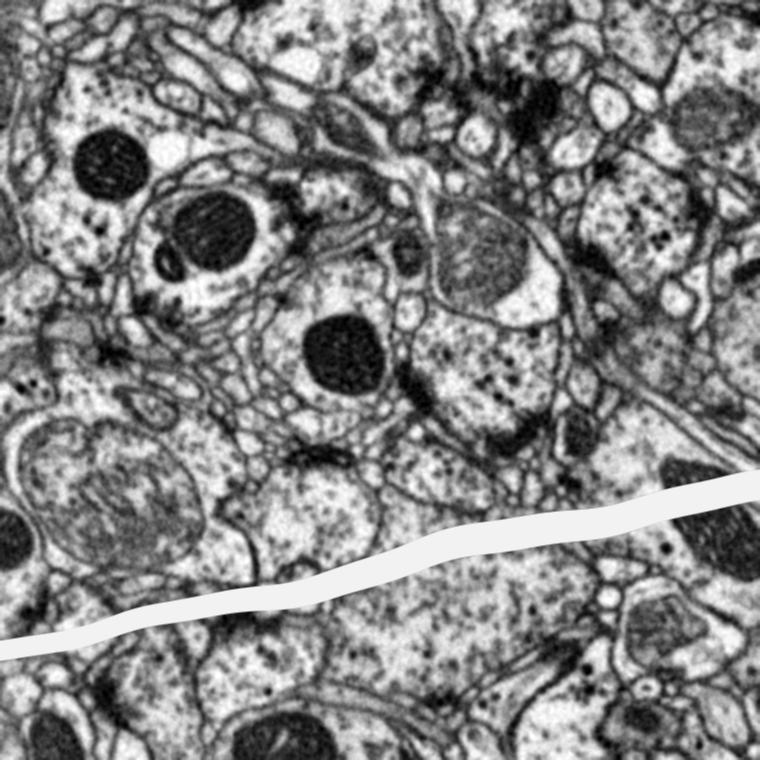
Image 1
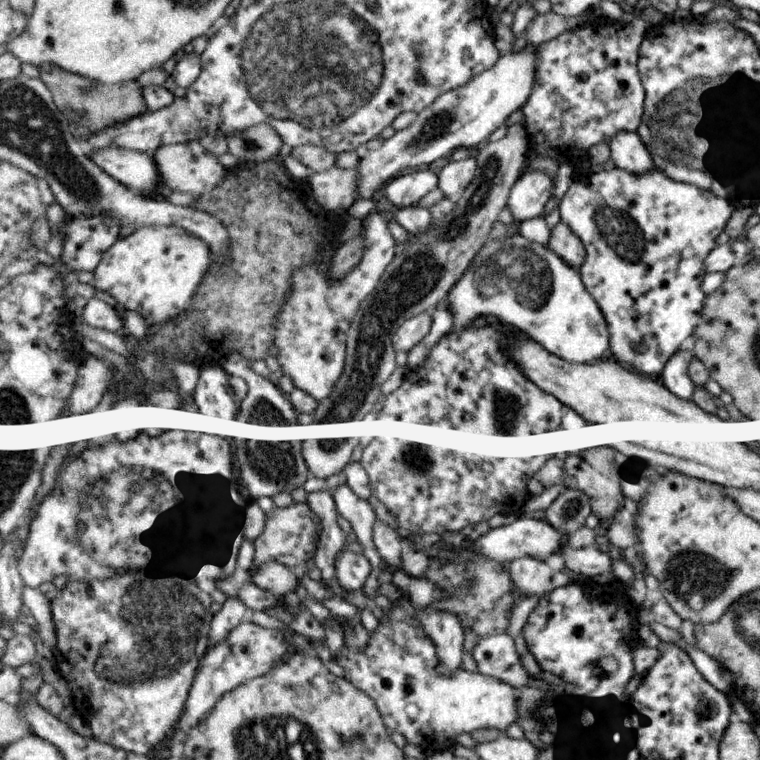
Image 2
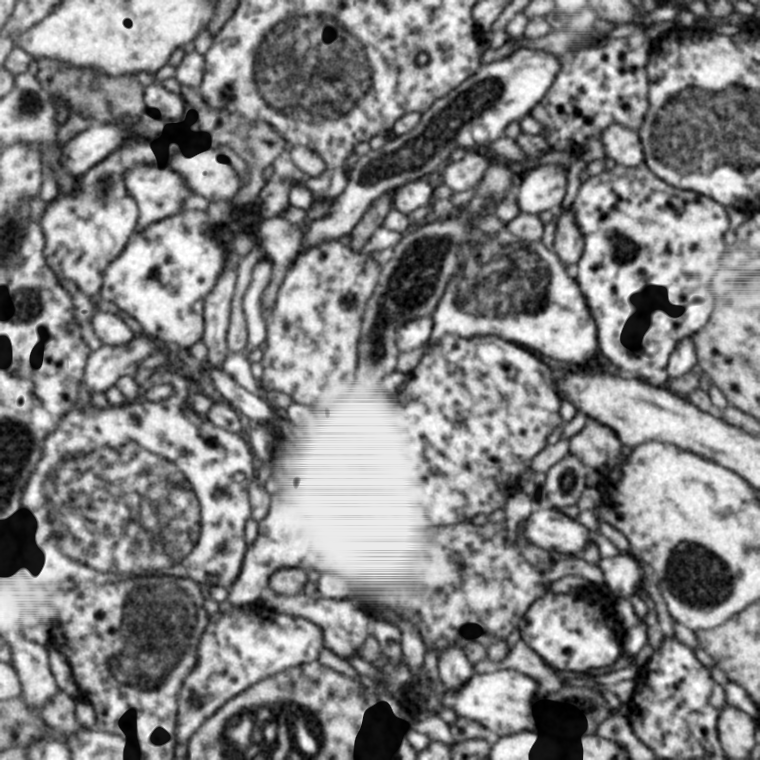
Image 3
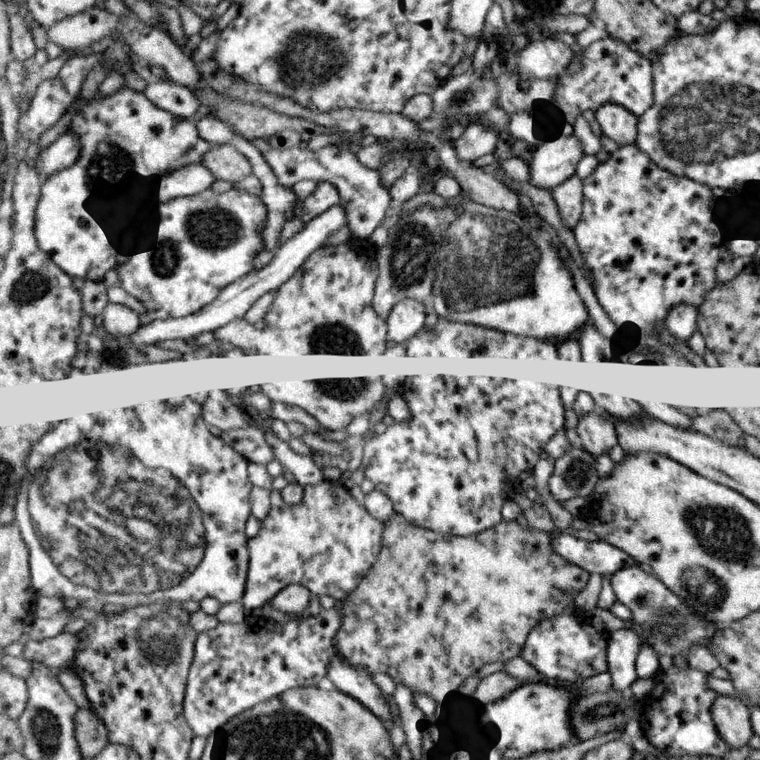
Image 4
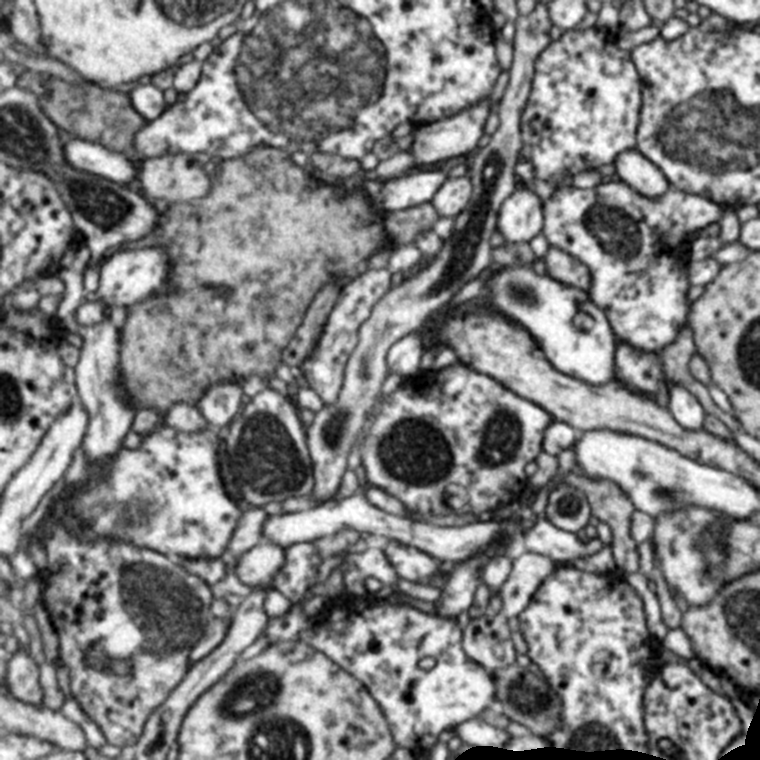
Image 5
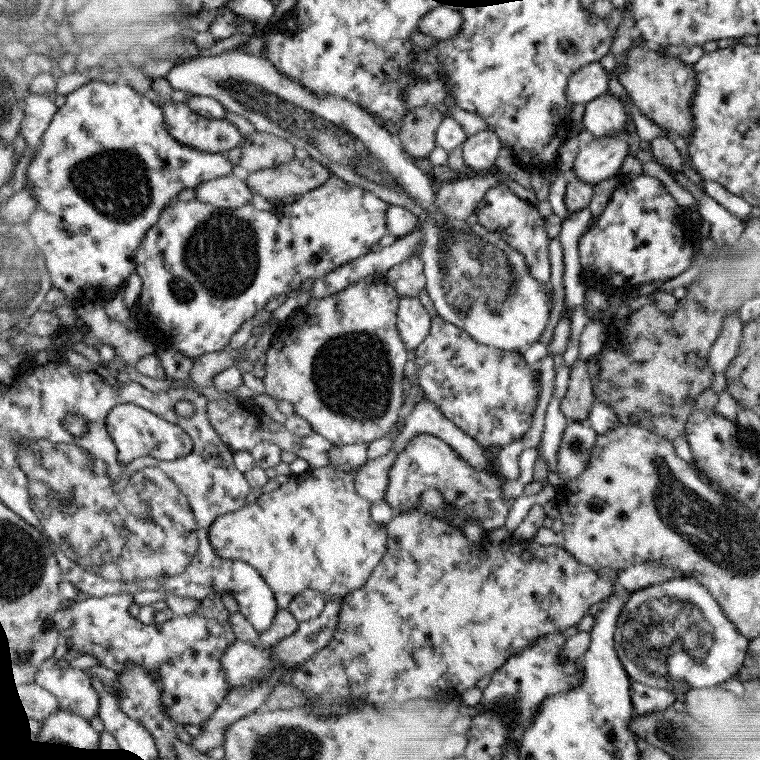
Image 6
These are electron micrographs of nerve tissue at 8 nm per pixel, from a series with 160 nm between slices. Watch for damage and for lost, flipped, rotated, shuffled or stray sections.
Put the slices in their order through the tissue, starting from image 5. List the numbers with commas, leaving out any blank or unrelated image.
5, 2, 3, 4, 1, 6

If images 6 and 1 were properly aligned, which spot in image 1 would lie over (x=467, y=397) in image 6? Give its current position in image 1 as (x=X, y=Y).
(x=465, y=372)

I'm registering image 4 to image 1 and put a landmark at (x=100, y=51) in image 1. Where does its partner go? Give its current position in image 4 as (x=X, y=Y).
(x=101, y=53)

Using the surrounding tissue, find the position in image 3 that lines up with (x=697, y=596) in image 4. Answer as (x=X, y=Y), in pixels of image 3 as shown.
(x=697, y=590)

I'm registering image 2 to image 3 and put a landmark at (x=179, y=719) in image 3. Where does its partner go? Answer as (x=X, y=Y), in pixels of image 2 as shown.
(x=179, y=725)

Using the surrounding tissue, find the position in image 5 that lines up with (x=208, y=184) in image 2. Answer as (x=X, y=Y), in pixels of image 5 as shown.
(x=208, y=189)

